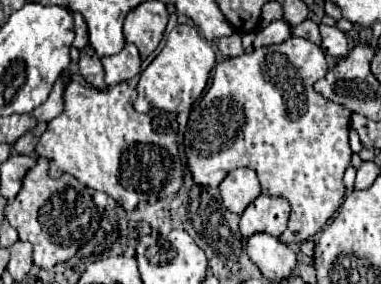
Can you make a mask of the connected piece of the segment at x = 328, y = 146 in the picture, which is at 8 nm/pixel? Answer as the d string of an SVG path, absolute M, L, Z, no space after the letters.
M289 37L279 45L245 52L235 58L217 63L211 89L193 107L187 127L183 149L187 155L187 169L195 185L217 187L229 171L249 167L257 173L261 189L267 195L287 197L291 203L291 217L281 241L303 243L313 237L337 211L343 201L343 173L351 165L353 151L349 149L349 117L351 111L335 105L313 91L313 83L327 73L327 61L319 45L307 39Z

